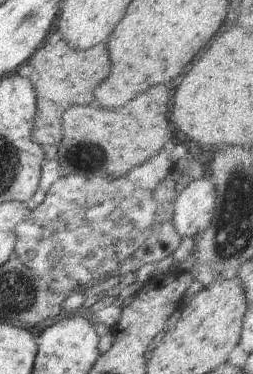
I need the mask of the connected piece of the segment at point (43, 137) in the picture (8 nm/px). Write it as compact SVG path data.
M61 39L55 45L43 45L30 58L33 73L29 82L36 94L36 113L31 140L42 149L60 144L63 138L62 116L71 105L91 105L93 89L111 73L111 63L105 45L97 45L87 50L75 50Z

